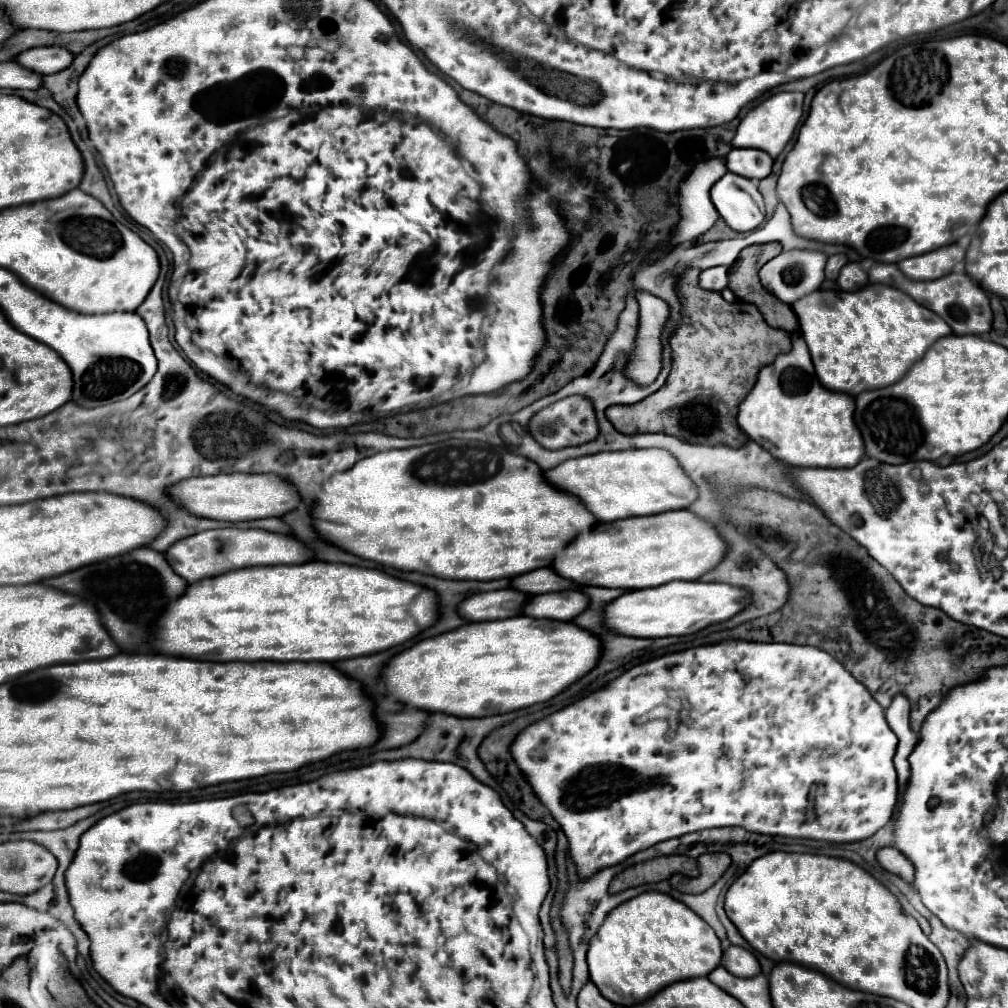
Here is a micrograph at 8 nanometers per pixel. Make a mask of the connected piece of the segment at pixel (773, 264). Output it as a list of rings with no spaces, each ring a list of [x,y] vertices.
[[[783,251],[761,267],[759,279],[779,301],[791,305],[821,287],[825,263],[827,257],[819,251]]]

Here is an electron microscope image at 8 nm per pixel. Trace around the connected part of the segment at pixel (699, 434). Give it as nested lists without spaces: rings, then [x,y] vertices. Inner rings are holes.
[[[685,269],[677,283],[683,311],[679,327],[669,337],[673,365],[665,385],[635,405],[613,405],[605,415],[623,435],[665,433],[693,445],[741,447],[747,435],[737,425],[739,403],[753,389],[759,371],[777,355],[791,351],[791,335],[769,327],[755,305],[727,303],[721,293],[703,291],[697,277],[697,269]]]

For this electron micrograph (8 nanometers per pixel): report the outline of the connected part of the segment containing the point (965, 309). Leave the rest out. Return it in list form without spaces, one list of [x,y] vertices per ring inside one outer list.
[[[873,265],[869,269],[869,281],[893,285],[895,289],[908,293],[917,303],[925,305],[927,309],[933,309],[953,329],[955,335],[983,335],[991,331],[993,313],[989,307],[989,297],[971,281],[967,273],[951,273],[932,281],[913,281],[907,279],[897,265]]]

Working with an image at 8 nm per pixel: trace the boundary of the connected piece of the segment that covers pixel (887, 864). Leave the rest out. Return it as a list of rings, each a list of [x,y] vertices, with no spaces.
[[[885,847],[877,853],[877,859],[881,863],[883,869],[887,869],[889,873],[895,873],[897,877],[901,877],[903,881],[907,881],[909,885],[913,885],[913,879],[915,879],[915,869],[913,869],[913,863],[901,855],[895,847]]]

